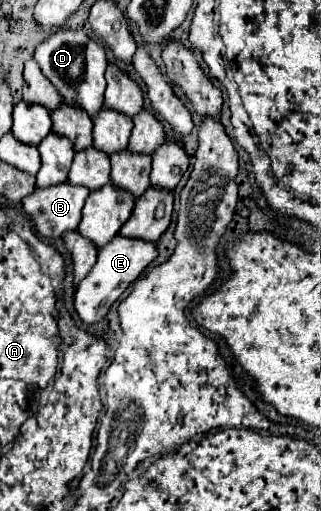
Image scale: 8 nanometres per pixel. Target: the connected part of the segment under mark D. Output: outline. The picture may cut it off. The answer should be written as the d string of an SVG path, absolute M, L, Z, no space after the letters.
M60 28L36 46L34 58L38 60L44 76L56 86L56 90L60 92L60 96L66 102L78 104L90 116L100 110L100 106L104 102L104 88L106 88L104 72L106 72L106 64L108 64L104 46L100 42L92 40L82 30Z

